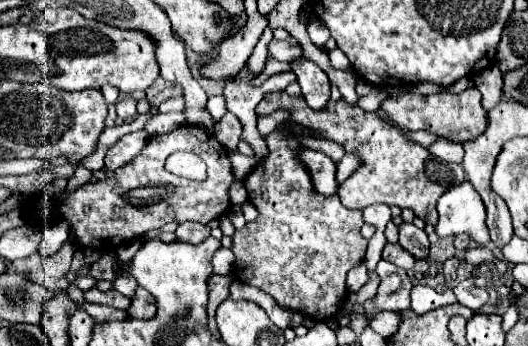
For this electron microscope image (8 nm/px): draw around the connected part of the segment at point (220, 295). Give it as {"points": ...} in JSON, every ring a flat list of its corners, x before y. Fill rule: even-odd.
{"points":[[212,275,210,281,208,281,208,287,210,287,210,299,208,299,208,327,214,329,216,325,214,323,214,311,216,307,228,299,228,287,230,287,230,277,224,277,224,275]]}

